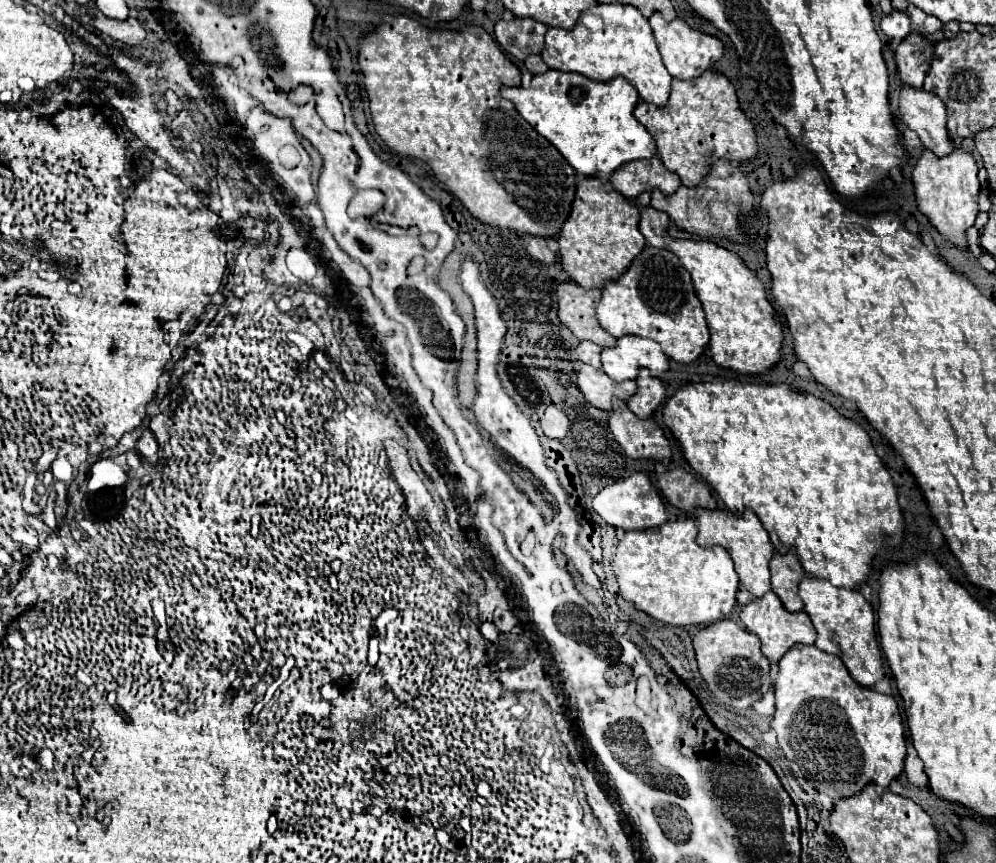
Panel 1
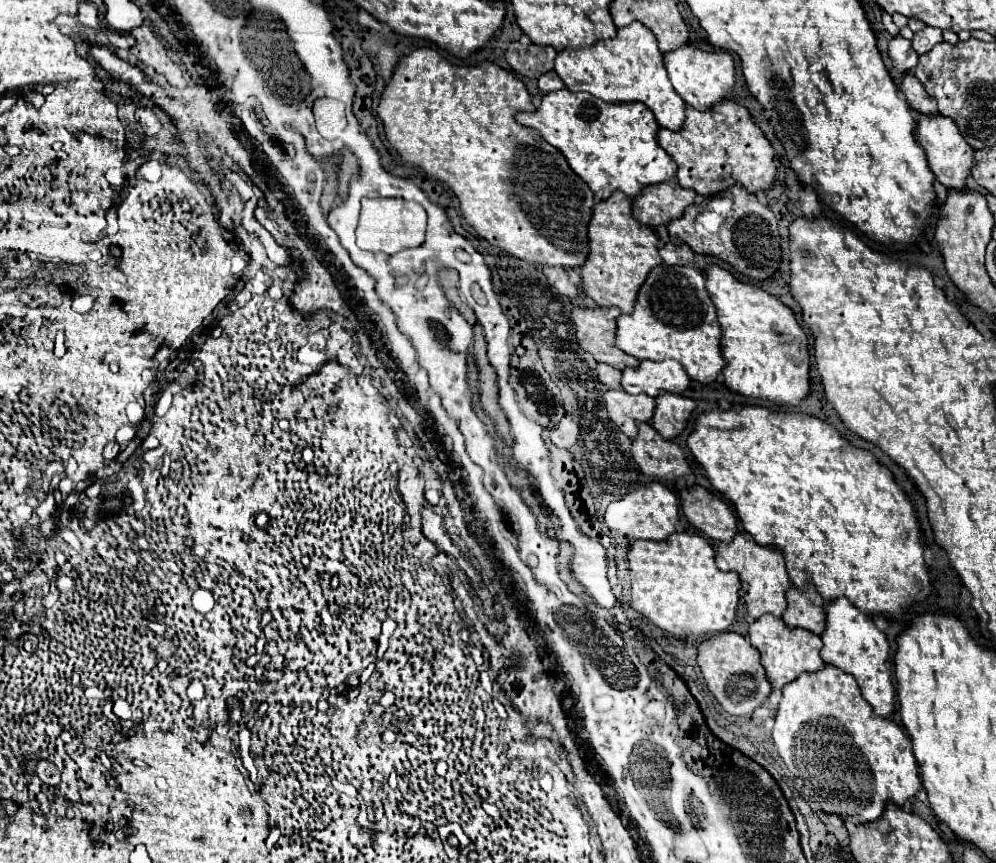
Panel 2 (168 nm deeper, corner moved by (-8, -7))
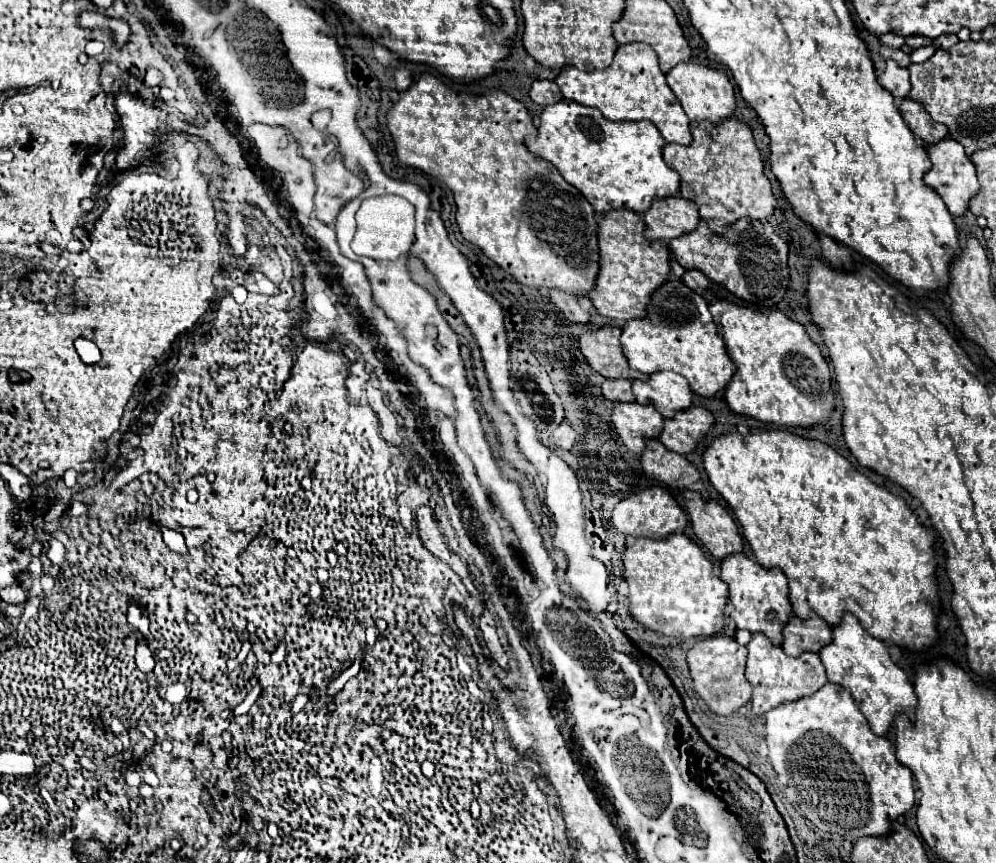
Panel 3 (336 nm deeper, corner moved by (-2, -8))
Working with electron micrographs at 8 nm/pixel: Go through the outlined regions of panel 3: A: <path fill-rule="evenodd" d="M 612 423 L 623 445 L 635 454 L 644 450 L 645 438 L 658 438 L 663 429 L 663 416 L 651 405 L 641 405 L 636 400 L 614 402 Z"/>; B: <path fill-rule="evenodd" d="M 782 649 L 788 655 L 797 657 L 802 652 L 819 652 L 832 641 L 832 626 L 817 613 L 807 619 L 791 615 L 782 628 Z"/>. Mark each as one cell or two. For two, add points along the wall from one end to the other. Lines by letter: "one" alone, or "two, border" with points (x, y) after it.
A: one
B: one

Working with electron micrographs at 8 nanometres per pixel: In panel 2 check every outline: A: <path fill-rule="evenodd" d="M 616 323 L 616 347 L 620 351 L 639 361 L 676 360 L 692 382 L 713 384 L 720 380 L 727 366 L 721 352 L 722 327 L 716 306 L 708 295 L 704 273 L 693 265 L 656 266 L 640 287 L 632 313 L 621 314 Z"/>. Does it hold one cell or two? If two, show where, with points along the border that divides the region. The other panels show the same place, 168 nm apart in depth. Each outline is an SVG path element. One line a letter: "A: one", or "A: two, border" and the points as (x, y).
A: one

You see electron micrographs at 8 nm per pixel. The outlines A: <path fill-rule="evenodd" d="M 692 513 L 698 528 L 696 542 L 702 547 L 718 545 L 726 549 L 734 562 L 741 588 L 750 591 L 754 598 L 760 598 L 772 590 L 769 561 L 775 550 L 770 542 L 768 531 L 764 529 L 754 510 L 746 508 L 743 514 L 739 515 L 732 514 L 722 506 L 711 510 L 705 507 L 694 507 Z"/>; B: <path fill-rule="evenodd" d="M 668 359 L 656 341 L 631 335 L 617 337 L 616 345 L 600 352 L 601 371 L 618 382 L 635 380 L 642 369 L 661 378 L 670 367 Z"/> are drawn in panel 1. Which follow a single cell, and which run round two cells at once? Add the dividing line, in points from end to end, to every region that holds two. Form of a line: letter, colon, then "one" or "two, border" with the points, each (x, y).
A: one
B: one

